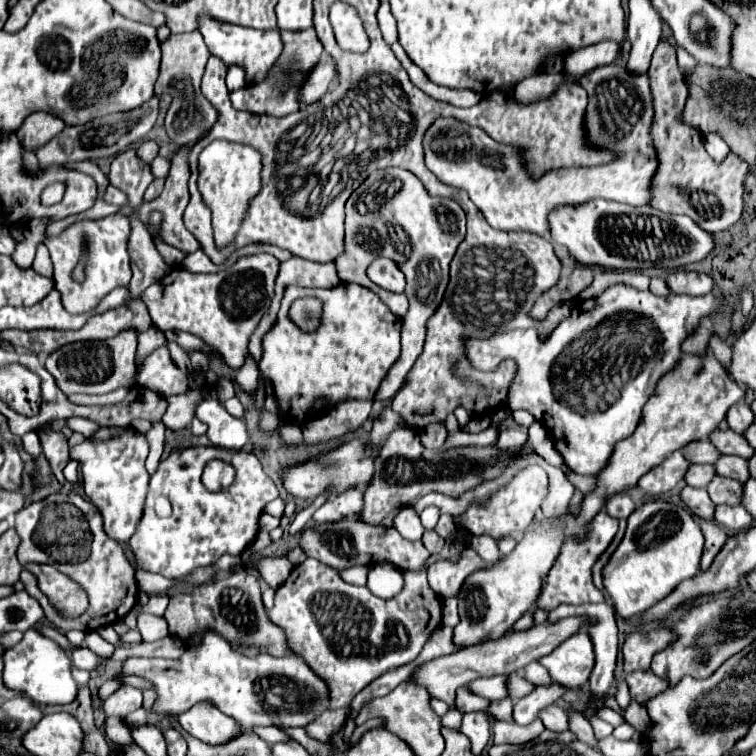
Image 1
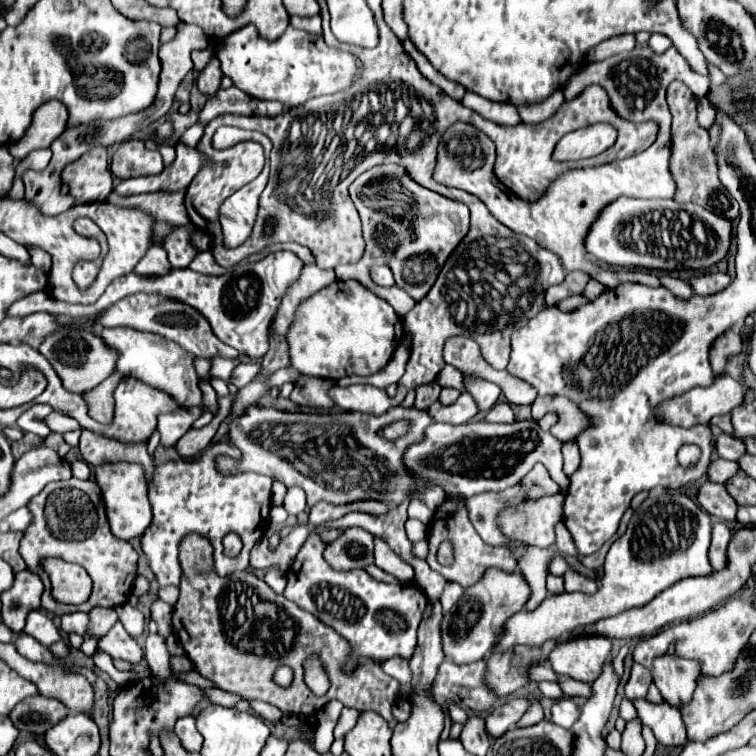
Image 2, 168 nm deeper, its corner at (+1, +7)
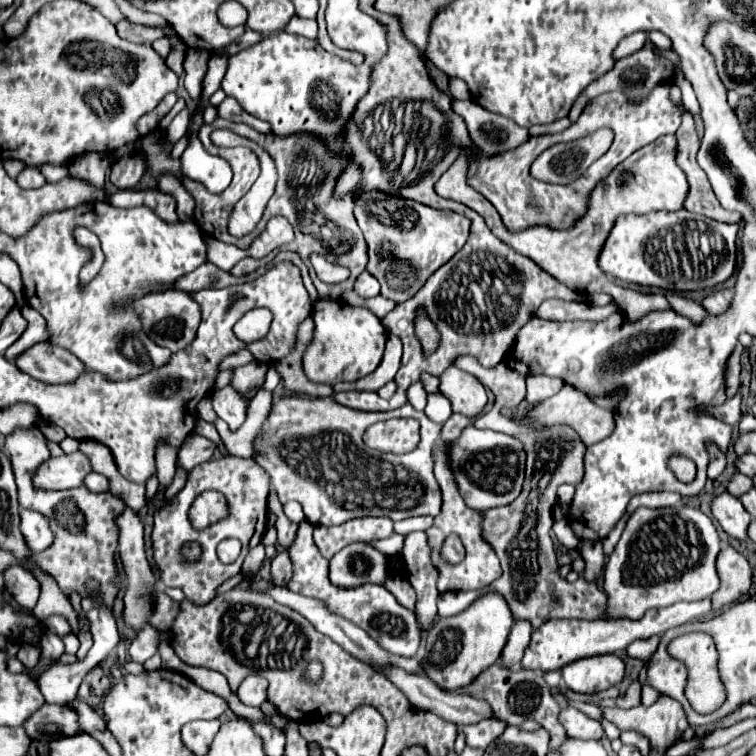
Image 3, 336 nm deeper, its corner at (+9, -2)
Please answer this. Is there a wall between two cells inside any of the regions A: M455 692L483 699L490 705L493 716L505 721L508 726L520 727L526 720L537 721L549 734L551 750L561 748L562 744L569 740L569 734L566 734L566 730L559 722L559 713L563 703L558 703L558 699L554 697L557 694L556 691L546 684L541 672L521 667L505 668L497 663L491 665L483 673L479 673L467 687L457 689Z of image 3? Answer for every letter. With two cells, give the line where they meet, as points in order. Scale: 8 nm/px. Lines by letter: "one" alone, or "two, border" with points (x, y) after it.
A: one

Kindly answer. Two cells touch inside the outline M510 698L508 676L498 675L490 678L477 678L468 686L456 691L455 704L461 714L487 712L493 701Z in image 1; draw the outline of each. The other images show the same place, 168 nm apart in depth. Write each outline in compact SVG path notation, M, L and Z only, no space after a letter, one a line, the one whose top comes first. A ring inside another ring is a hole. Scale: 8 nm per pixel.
M498 675L490 678L477 678L468 683L474 693L493 701L510 698L508 676Z
M470 686L459 687L456 691L455 704L461 714L470 712L487 712L492 701L474 693Z

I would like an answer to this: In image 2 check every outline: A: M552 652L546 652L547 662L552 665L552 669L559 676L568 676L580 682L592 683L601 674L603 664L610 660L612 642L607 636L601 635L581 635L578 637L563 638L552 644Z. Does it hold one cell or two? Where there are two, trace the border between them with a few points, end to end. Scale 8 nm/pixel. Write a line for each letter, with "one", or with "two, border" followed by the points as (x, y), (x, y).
A: one

